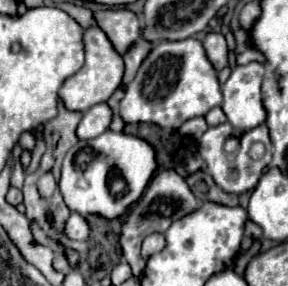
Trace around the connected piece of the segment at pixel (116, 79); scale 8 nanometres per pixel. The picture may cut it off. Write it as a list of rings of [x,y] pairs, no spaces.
[[[100,26],[86,28],[82,40],[84,40],[84,66],[76,74],[66,78],[58,92],[64,106],[68,110],[78,110],[78,112],[86,112],[90,106],[106,102],[114,94],[114,90],[122,84],[122,74],[124,74],[122,56],[114,50],[112,42],[108,40],[108,36]]]

